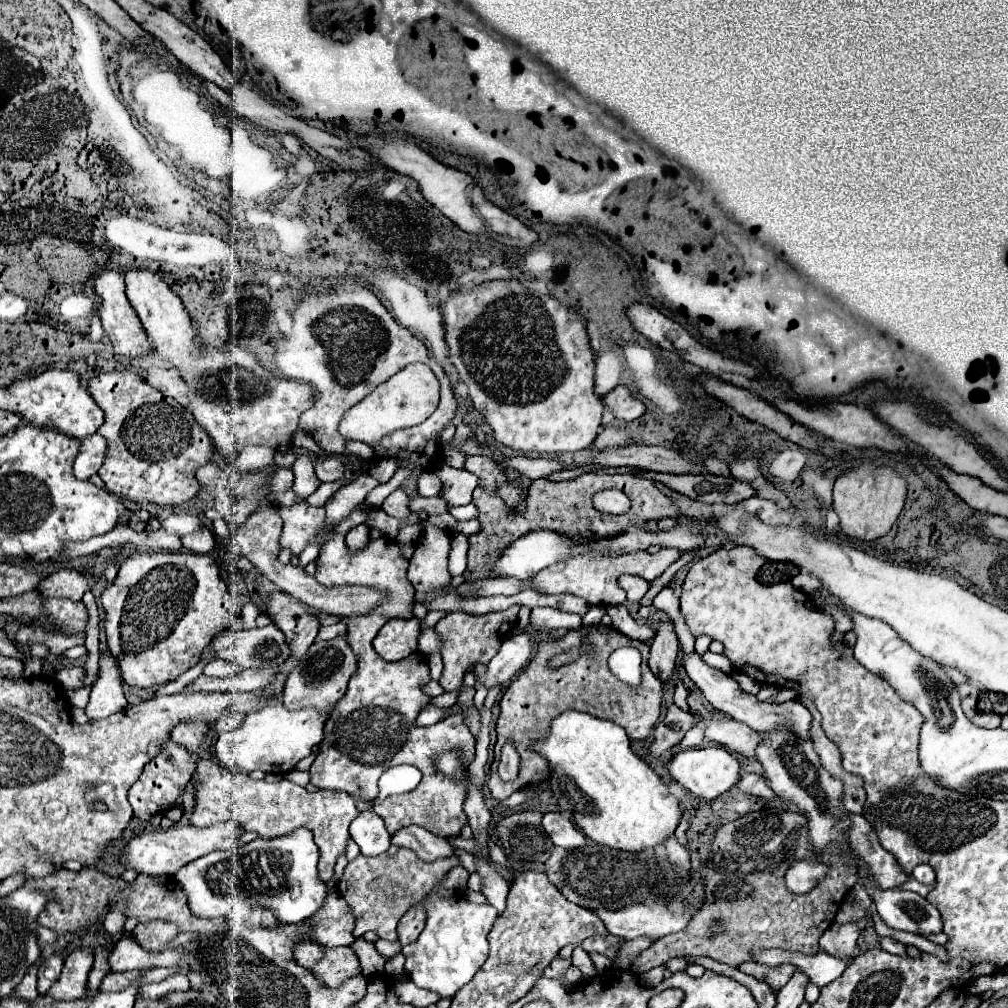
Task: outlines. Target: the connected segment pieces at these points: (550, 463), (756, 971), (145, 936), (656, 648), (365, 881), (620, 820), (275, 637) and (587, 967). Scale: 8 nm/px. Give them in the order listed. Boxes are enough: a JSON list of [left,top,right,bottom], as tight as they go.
[[497,456,573,480],[739,962,795,990],[133,920,179,952],[649,612,679,682],[337,848,459,942],[531,710,681,852],[211,624,291,668],[571,946,597,978]]

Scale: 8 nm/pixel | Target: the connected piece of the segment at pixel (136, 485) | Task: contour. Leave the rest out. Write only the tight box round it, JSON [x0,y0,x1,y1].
[87,370,213,506]

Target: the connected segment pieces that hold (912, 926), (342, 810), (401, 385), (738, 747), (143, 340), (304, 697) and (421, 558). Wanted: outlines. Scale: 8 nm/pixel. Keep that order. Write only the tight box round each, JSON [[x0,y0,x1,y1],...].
[[867,882,943,936],[171,724,359,882],[339,364,439,446],[687,692,761,756],[93,270,149,358],[283,634,357,714],[407,524,451,600]]

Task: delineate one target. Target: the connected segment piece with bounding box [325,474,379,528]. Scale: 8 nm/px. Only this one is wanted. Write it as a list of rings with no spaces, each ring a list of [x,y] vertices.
[[[369,474],[359,476],[357,480],[349,482],[347,486],[343,486],[341,490],[337,490],[331,498],[331,502],[325,506],[327,510],[327,526],[333,528],[335,524],[339,524],[343,518],[349,516],[349,512],[361,504],[365,500],[365,496],[379,484],[379,480],[375,480]]]

